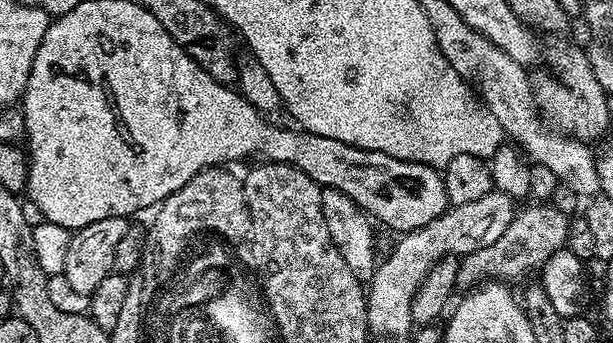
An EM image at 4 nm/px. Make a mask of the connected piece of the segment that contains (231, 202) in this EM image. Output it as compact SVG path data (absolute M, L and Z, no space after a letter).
M227 167L203 169L181 191L173 191L154 210L155 222L147 229L147 247L145 250L145 269L151 273L155 269L167 269L171 261L175 261L175 253L179 253L179 245L183 245L183 237L187 233L195 233L195 229L203 229L203 225L211 225L211 229L223 229L223 233L243 233L243 225L248 225L251 216L245 203L245 191L242 180L231 174Z

